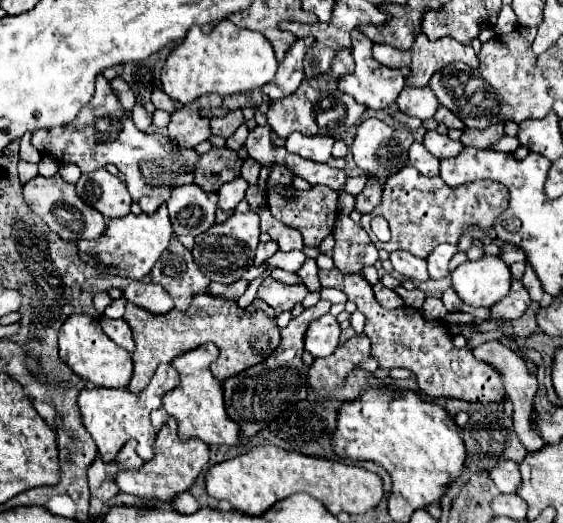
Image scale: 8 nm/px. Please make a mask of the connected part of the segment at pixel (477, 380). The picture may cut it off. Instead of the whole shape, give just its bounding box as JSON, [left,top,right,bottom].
[319,269,505,403]

